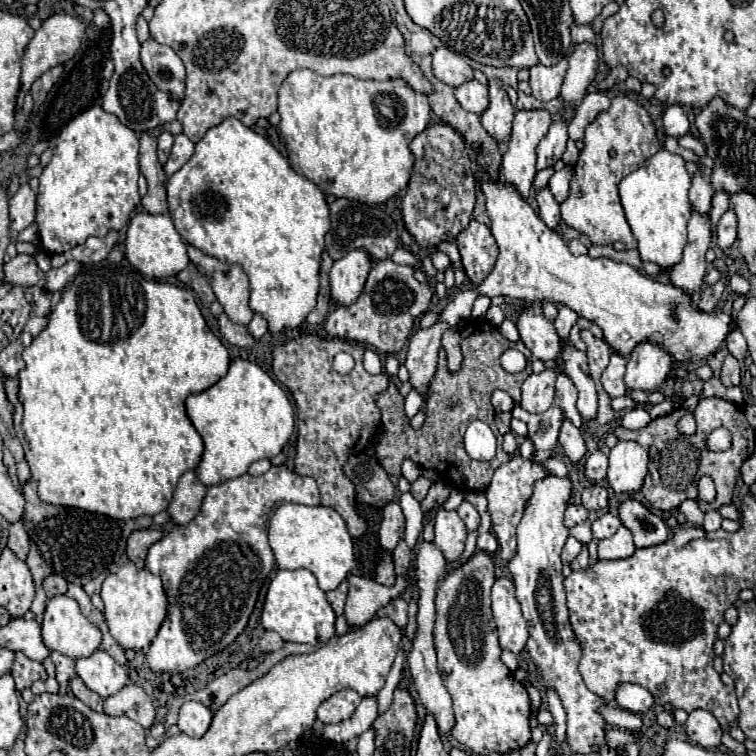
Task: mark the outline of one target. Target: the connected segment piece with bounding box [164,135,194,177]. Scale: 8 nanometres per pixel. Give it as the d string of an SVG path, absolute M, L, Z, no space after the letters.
M178 135L174 139L174 147L172 147L172 153L168 157L168 163L164 165L164 173L168 177L174 175L190 159L192 153L194 153L194 143L186 135Z

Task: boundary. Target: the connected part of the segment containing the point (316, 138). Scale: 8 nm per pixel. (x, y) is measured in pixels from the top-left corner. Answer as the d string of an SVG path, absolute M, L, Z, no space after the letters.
M296 69L284 79L284 83L280 85L280 91L278 91L278 113L280 113L280 133L284 137L284 143L286 143L286 149L288 149L288 159L292 163L294 171L304 175L304 177L308 177L324 193L332 193L334 197L346 197L346 199L354 199L354 201L368 203L368 205L386 203L390 197L394 197L400 189L404 189L408 185L410 171L412 171L412 165L414 165L414 155L408 149L408 145L418 133L422 133L428 127L428 121L430 121L428 97L424 93L416 93L412 87L408 87L408 83L404 79L374 81L374 79L356 79L352 75L322 77L322 75L318 75L318 73L310 71L310 69Z

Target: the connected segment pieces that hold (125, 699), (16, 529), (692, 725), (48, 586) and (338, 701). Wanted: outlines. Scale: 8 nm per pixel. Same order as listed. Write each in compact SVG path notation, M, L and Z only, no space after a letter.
M126 685L116 695L104 701L106 715L126 715L138 721L142 727L150 727L154 723L154 705L152 699L138 685Z
M22 521L10 525L8 547L10 547L20 559L26 559L26 555L28 555L28 535L26 535L26 531L24 531L24 523L22 523Z
M696 709L688 715L686 733L692 743L706 747L706 749L718 747L720 739L722 739L720 723L714 719L714 715L710 711L704 711L704 709Z
M48 575L48 577L44 579L44 591L46 591L48 599L50 599L50 597L56 597L56 595L66 593L66 591L68 591L68 583L66 583L66 579L60 577L60 575Z
M342 689L318 707L318 719L322 723L340 723L356 711L360 701L362 697L354 689Z

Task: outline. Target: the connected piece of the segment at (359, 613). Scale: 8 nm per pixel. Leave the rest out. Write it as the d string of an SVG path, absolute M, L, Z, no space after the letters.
M350 575L348 577L350 589L348 589L348 599L344 609L350 627L362 627L376 615L378 609L388 605L394 597L399 597L408 588L404 577L405 575L398 576L396 583L387 587L376 581L366 581L358 575Z

